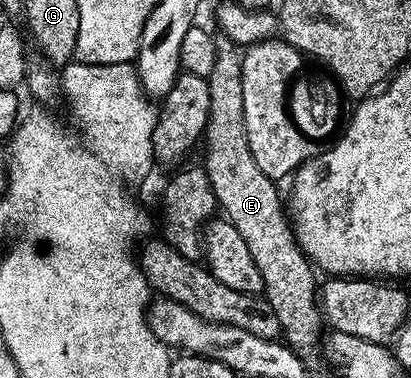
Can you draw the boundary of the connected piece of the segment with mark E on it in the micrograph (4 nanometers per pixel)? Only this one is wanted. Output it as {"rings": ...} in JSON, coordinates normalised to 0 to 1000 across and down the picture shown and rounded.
{"rings":[[[545,98],[526,101],[523,127],[528,172],[518,172],[518,193],[501,206],[513,286],[499,349],[499,450],[540,566],[577,606],[577,616],[586,616],[596,648],[606,648],[606,669],[616,669],[616,690],[625,690],[625,712],[635,712],[637,778],[674,828],[698,915],[725,939],[757,944],[779,915],[791,868],[781,802],[771,788],[771,749],[766,759],[771,717],[727,656],[710,593],[693,566],[691,529],[689,537],[679,529],[672,476],[645,468],[625,426],[616,426],[606,362],[596,352],[596,288],[586,246],[594,138],[579,116]]]}

